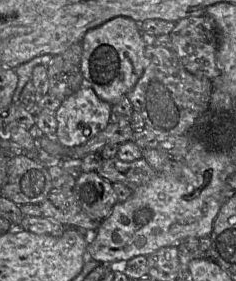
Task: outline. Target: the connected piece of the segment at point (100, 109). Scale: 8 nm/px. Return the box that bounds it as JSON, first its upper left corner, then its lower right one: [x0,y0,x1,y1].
[55,86,112,148]

